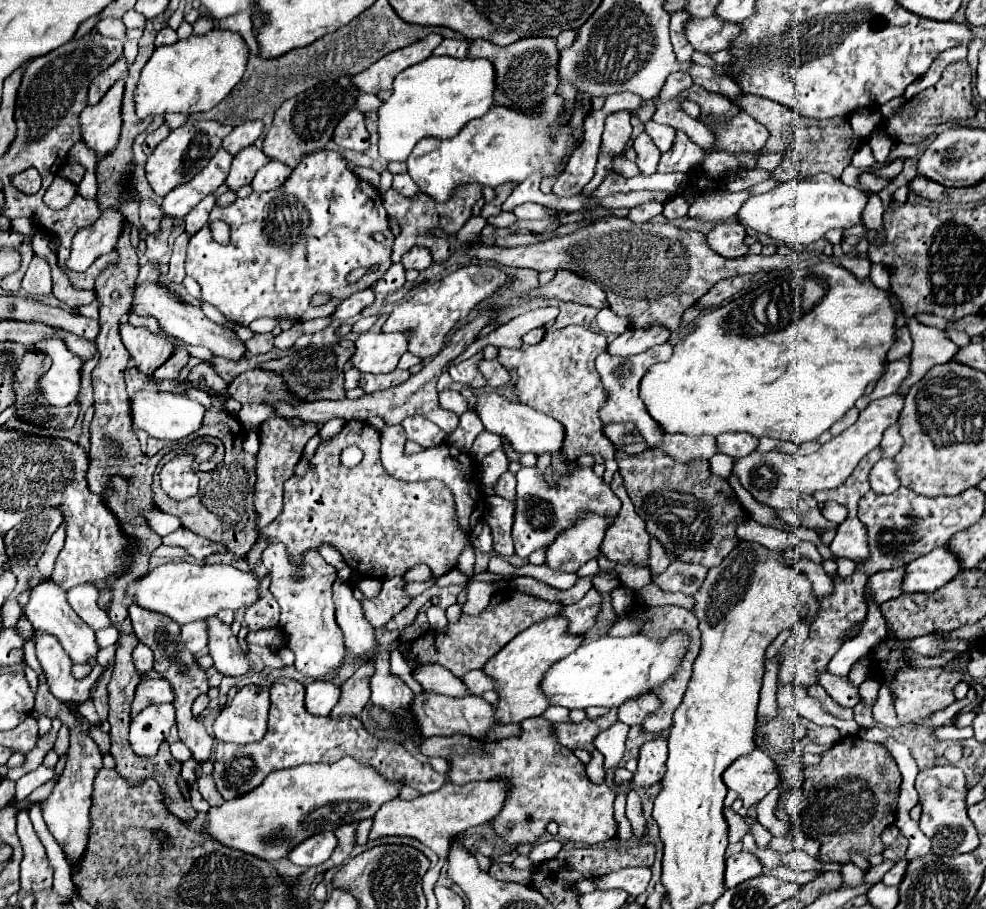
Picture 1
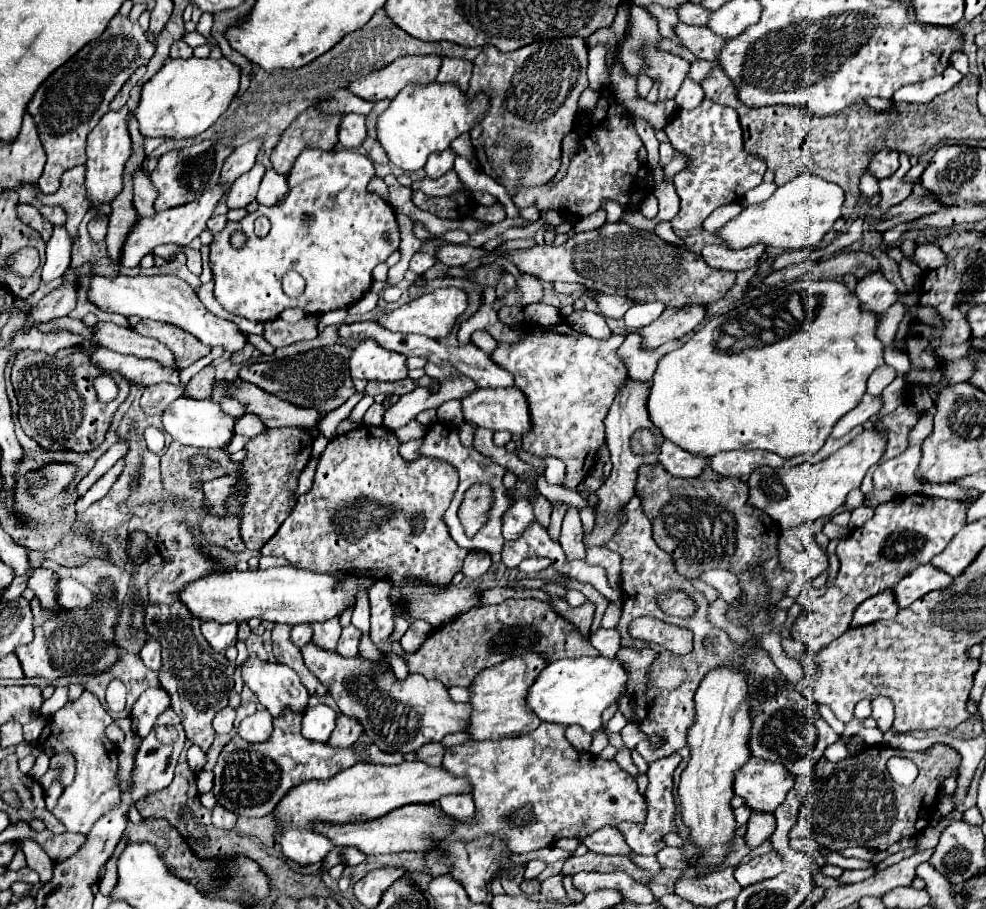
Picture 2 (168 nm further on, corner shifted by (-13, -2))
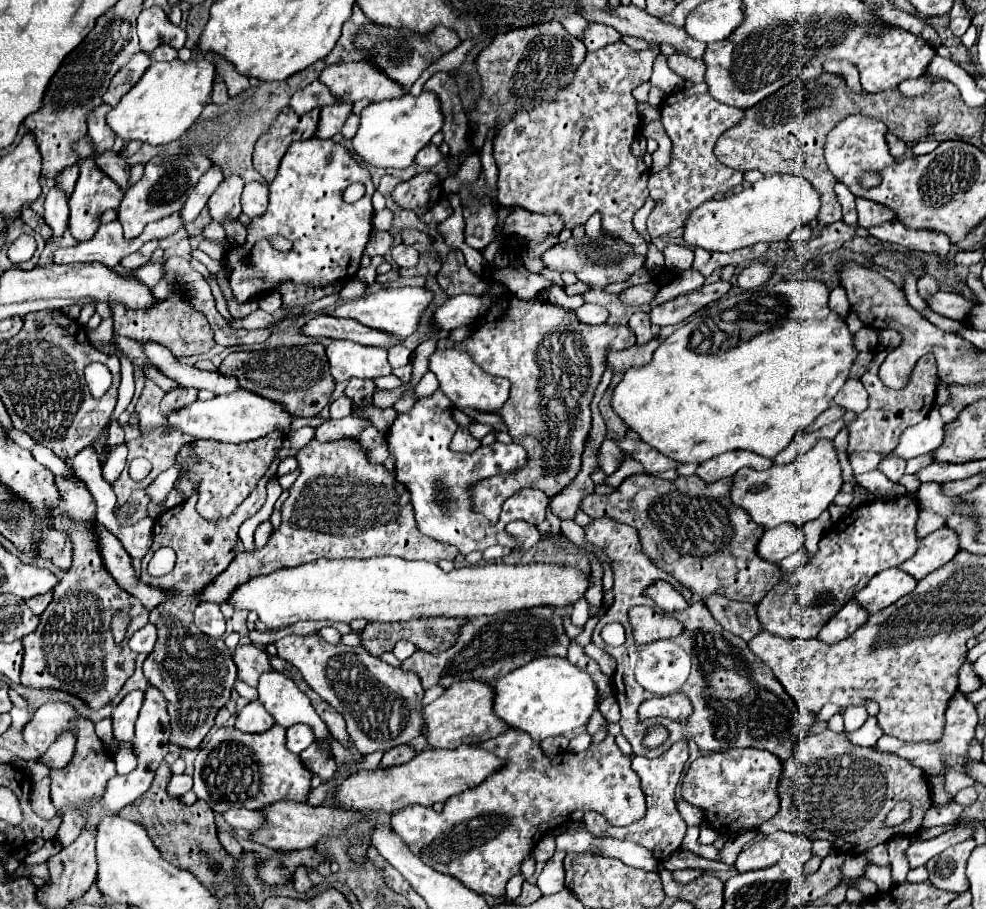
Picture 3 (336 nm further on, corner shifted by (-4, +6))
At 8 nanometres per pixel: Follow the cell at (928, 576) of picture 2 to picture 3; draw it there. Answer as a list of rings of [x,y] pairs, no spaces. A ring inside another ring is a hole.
[[[898,568],[882,570],[882,574],[876,574],[868,582],[868,586],[864,586],[854,596],[854,602],[858,602],[858,606],[862,606],[872,614],[894,604],[898,598],[910,594],[914,586],[916,586],[916,580],[910,578],[908,574],[902,574],[902,570]]]

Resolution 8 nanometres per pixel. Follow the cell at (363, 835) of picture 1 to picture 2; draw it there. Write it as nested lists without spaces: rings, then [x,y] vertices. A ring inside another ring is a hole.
[[[355,847],[343,849],[343,860],[347,866],[355,866],[365,860],[366,855]]]

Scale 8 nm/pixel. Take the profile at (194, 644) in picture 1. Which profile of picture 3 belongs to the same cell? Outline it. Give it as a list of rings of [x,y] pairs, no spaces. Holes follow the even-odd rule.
[[[208,602],[196,606],[194,624],[198,626],[200,632],[204,632],[210,638],[222,638],[222,634],[226,630],[220,606],[218,604],[208,604]]]

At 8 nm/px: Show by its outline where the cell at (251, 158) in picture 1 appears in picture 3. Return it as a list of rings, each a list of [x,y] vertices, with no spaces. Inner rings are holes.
[[[228,178],[224,180],[216,192],[208,200],[208,212],[210,218],[224,224],[226,220],[236,222],[240,218],[240,194],[242,194],[244,182],[242,178]]]

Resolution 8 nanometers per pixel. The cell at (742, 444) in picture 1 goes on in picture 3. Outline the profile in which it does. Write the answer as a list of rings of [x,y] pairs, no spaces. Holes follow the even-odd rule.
[[[734,450],[730,454],[720,454],[720,456],[714,456],[706,462],[702,462],[696,470],[696,474],[712,484],[716,480],[722,480],[722,478],[730,478],[734,476],[740,468],[752,468],[752,470],[766,470],[772,466],[772,460],[768,458],[758,458],[758,454],[750,454],[748,450]]]

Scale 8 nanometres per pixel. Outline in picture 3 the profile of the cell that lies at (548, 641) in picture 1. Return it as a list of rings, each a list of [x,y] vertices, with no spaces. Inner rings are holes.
[[[456,682],[440,698],[436,698],[434,702],[430,702],[428,706],[422,708],[422,722],[424,722],[422,736],[426,736],[430,748],[458,748],[462,744],[480,744],[488,738],[494,738],[494,736],[506,732],[508,726],[502,726],[502,722],[498,722],[498,718],[494,718],[492,702],[494,702],[494,696],[492,696],[490,686],[486,686],[482,682]]]

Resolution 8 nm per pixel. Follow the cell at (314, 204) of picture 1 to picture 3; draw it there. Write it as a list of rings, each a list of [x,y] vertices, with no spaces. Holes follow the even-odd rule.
[[[320,138],[292,142],[270,184],[266,214],[252,220],[246,244],[228,250],[224,258],[226,270],[232,270],[230,286],[238,302],[266,294],[282,280],[328,286],[338,280],[354,278],[372,234],[372,194],[374,186],[368,170],[358,164],[344,146]],[[354,182],[364,184],[366,194],[356,204],[346,204],[342,194]],[[272,236],[290,240],[294,244],[292,250],[278,252],[270,242]]]

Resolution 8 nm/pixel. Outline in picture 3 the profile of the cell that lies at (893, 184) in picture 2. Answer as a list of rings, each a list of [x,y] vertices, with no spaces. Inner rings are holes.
[[[856,198],[856,210],[858,210],[858,220],[862,228],[870,228],[870,226],[878,226],[884,224],[888,220],[894,220],[894,212],[884,208],[882,204],[864,200],[864,198]]]

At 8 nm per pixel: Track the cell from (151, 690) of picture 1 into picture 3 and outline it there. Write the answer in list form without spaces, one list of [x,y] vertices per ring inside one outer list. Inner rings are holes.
[[[134,690],[112,710],[112,732],[118,742],[130,742],[134,738],[134,722],[142,706],[142,692]]]

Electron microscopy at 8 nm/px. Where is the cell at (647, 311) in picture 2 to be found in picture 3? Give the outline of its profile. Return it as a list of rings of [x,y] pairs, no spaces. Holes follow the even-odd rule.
[[[690,268],[690,270],[682,272],[682,274],[678,274],[678,278],[676,278],[672,284],[662,286],[658,298],[656,298],[650,306],[662,304],[662,302],[666,302],[666,300],[670,300],[670,298],[674,298],[674,296],[690,294],[690,292],[702,288],[702,286],[704,286],[704,276],[702,276],[698,270],[692,270],[692,268]]]

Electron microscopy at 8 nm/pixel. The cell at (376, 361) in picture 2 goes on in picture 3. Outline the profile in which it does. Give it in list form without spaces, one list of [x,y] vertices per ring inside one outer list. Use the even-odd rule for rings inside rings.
[[[334,340],[326,346],[330,374],[334,382],[350,378],[378,378],[392,372],[386,362],[386,348],[362,346],[346,340]]]

